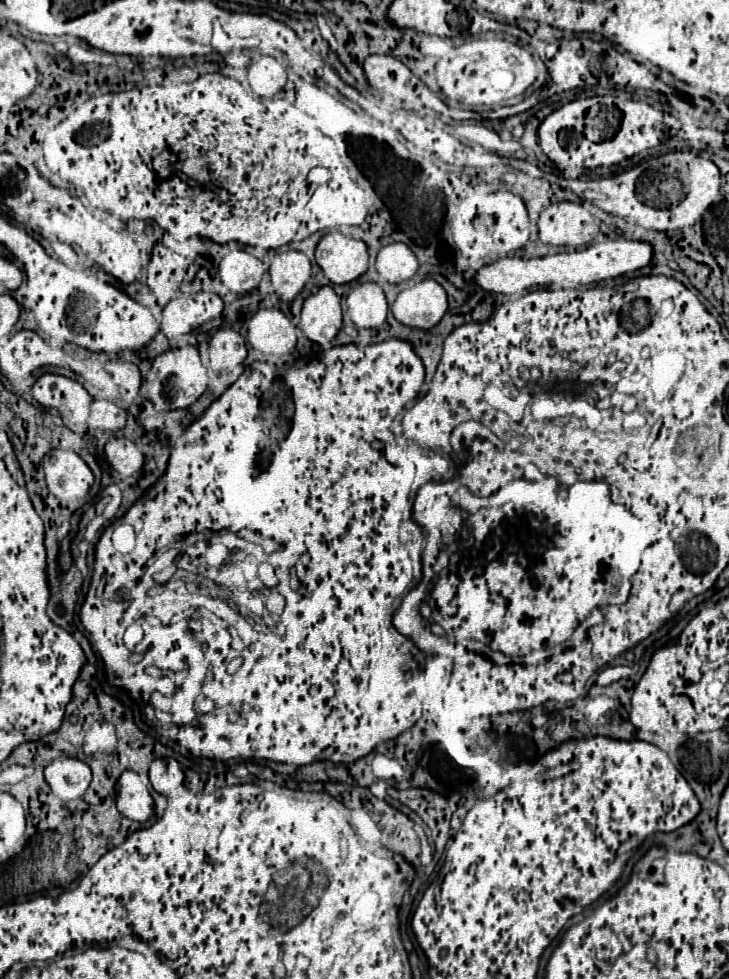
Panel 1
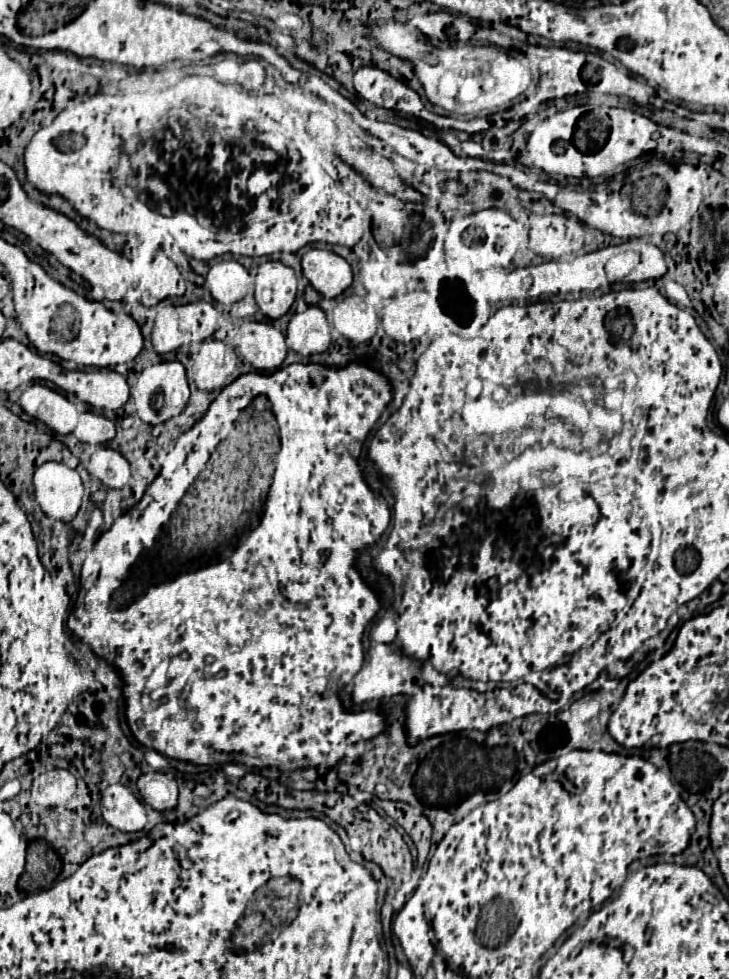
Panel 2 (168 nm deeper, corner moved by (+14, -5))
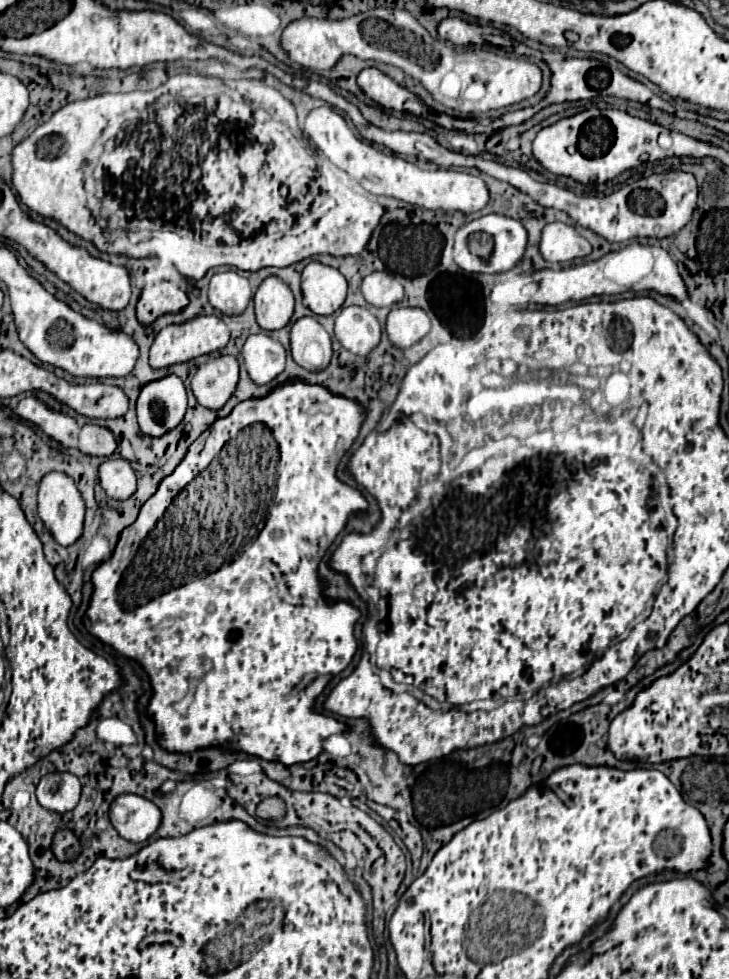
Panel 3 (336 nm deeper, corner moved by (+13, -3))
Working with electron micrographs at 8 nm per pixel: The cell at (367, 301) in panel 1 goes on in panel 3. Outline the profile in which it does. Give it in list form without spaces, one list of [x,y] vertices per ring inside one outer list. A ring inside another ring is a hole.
[[[346,306],[338,312],[334,324],[336,340],[350,352],[366,356],[380,342],[380,322],[378,318],[362,306]]]

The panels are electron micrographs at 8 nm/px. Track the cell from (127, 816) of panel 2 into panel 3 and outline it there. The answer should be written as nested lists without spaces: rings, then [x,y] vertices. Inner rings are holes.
[[[120,794],[110,804],[110,822],[130,842],[144,842],[160,826],[160,810],[136,794]]]

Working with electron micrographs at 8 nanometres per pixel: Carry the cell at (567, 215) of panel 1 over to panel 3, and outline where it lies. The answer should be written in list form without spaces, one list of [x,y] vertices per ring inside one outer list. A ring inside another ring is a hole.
[[[550,222],[542,228],[540,254],[548,262],[566,262],[590,254],[590,242],[564,222]]]

